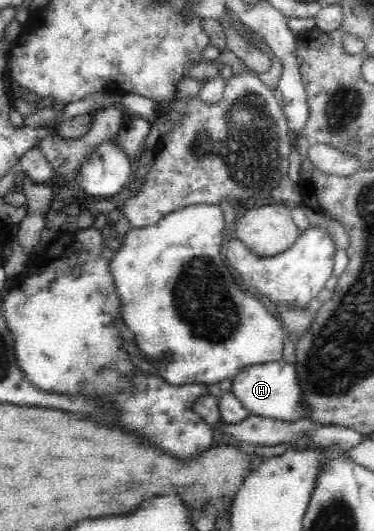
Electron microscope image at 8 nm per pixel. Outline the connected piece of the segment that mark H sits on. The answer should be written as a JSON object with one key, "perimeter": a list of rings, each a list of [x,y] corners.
{"perimeter":[[[285,360],[266,361],[266,363],[254,363],[240,369],[232,377],[230,391],[238,398],[240,404],[248,410],[249,414],[262,417],[282,419],[284,421],[302,420],[306,413],[306,406],[302,404],[302,391],[296,380],[294,365]]]}

